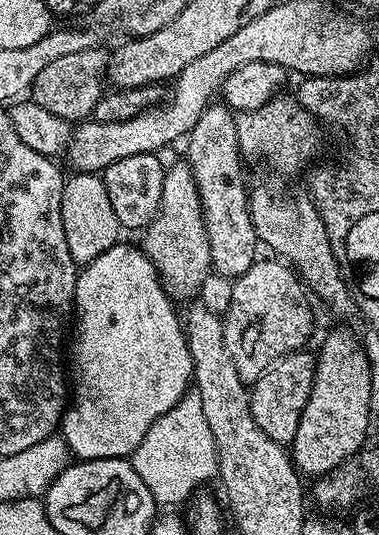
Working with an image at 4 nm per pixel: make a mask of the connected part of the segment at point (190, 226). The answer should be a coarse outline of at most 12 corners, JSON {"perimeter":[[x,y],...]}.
{"perimeter":[[188,162],[143,235],[170,299],[196,300],[211,245]]}

